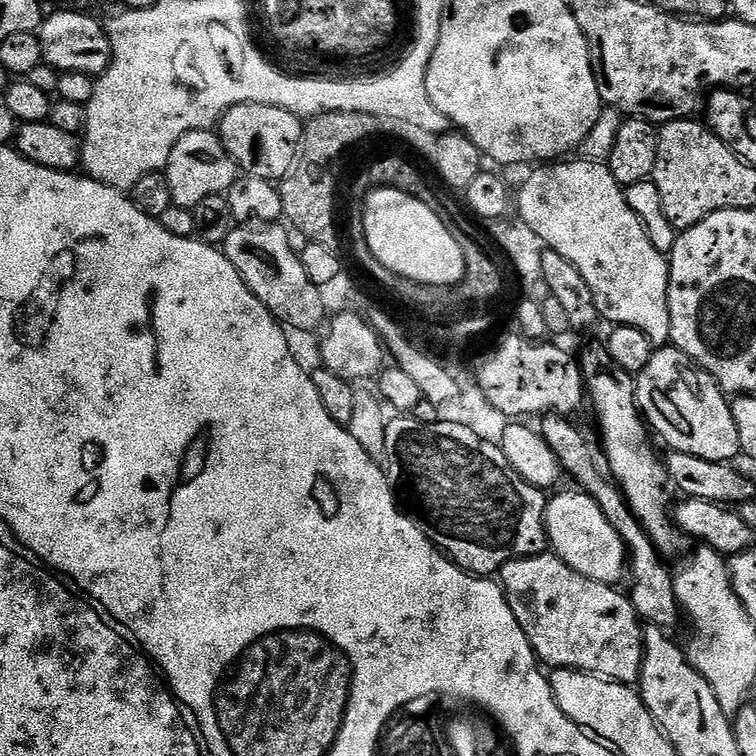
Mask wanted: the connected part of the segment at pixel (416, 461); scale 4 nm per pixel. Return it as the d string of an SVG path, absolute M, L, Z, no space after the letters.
M394 418L387 421L388 429L386 430L386 450L383 463L386 465L386 475L388 483L392 485L396 499L405 516L409 516L424 533L429 540L444 553L448 559L452 560L458 567L463 568L465 572L471 572L474 576L491 577L499 573L504 565L509 564L512 560L524 560L527 556L541 555L549 547L548 531L544 525L544 505L546 496L541 489L530 485L521 478L511 465L508 464L503 456L503 450L490 442L483 441L474 434L474 431L468 430L466 426L445 424L433 422L434 424L419 424L416 418Z

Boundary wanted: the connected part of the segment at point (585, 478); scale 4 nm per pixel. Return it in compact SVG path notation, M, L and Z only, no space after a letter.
M547 413L541 419L541 422L538 430L546 444L557 456L563 471L576 480L577 484L575 485L581 491L592 496L594 502L598 502L598 506L602 510L602 514L606 514L610 526L614 526L614 530L618 530L618 534L624 540L624 547L630 553L630 576L636 579L636 585L633 586L632 592L630 591L630 599L634 610L640 616L641 621L657 628L672 630L672 627L679 620L682 620L680 603L674 594L673 573L670 568L668 572L667 566L664 565L667 563L662 559L656 545L648 537L646 529L641 526L638 518L632 513L632 508L628 505L624 493L613 481L606 480L604 482L585 438L572 424L571 419L561 416L559 413Z

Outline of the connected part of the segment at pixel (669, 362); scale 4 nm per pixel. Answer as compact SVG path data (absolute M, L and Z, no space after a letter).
M675 346L657 347L653 351L646 370L642 370L635 377L635 381L636 402L640 406L645 421L657 437L660 435L669 444L667 447L671 451L694 454L698 458L706 458L719 464L732 462L735 456L741 455L738 426L734 424L729 397L717 384L715 378L706 369L693 362L683 350Z

